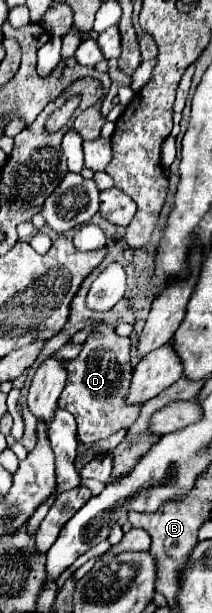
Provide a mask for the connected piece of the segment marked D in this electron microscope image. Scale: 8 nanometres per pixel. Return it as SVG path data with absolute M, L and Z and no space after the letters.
M99 324L87 338L81 354L75 360L65 362L65 366L69 376L59 398L59 406L73 412L81 442L109 438L117 430L131 428L135 424L141 404L127 404L129 384L133 378L131 338L119 336L111 324Z

